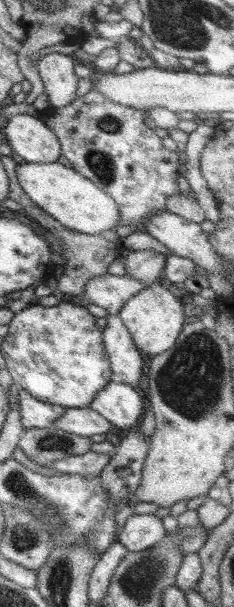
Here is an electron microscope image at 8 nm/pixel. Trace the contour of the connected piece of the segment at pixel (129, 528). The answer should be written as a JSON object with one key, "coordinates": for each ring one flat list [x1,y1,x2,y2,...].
{"coordinates":[[134,514,126,520,117,542,128,551,142,551,160,543,166,532,156,515]]}

